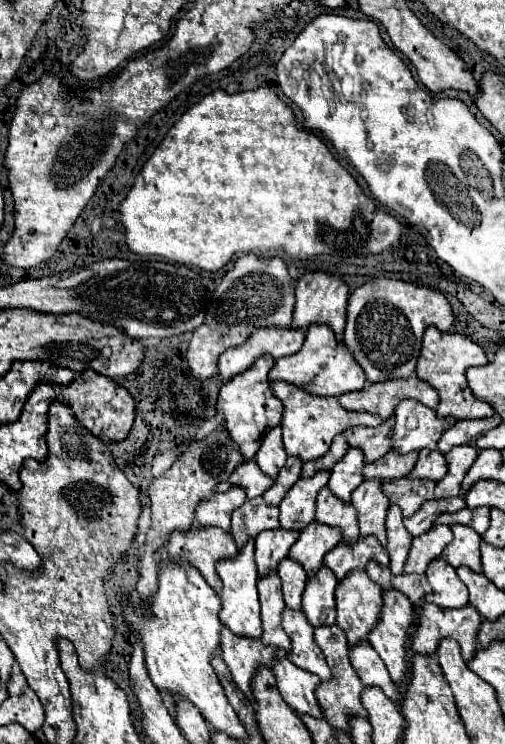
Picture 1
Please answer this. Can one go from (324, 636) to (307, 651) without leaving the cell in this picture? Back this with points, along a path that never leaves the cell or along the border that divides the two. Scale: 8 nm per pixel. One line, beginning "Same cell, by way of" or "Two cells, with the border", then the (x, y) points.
Two cells, with the border (315, 628), (313, 634), (315, 644), (321, 649), (326, 658), (326, 663), (332, 672), (331, 680), (321, 681)

